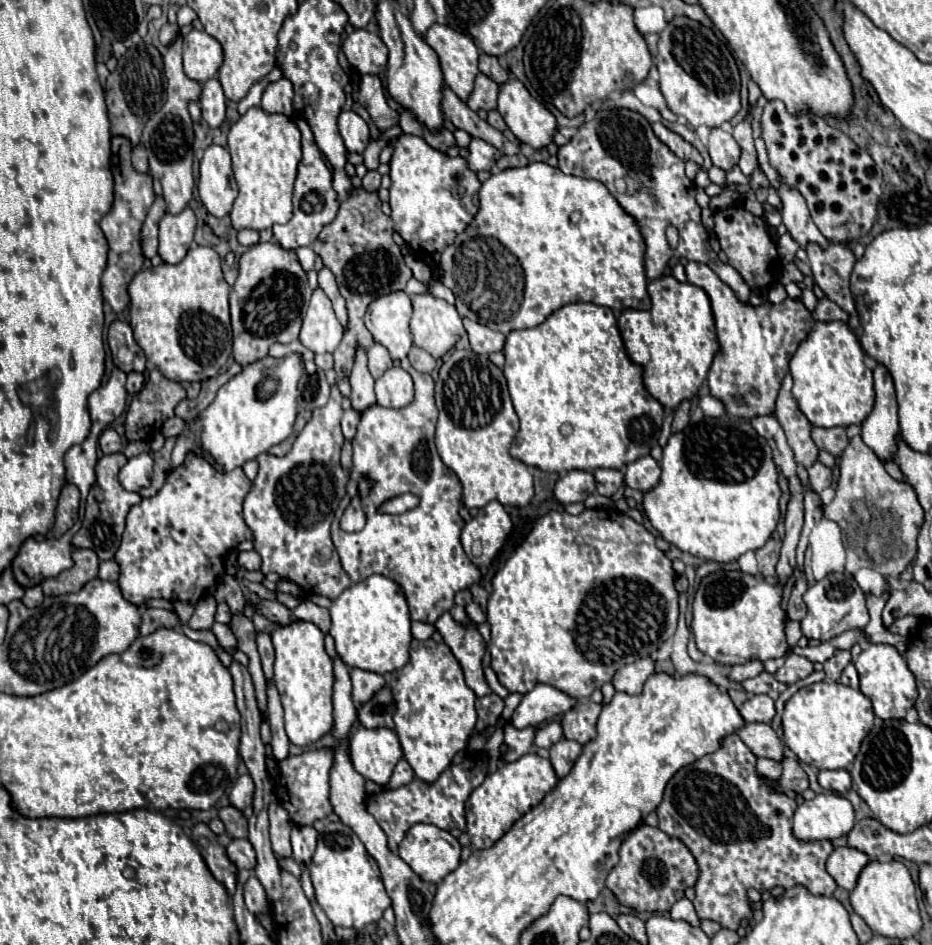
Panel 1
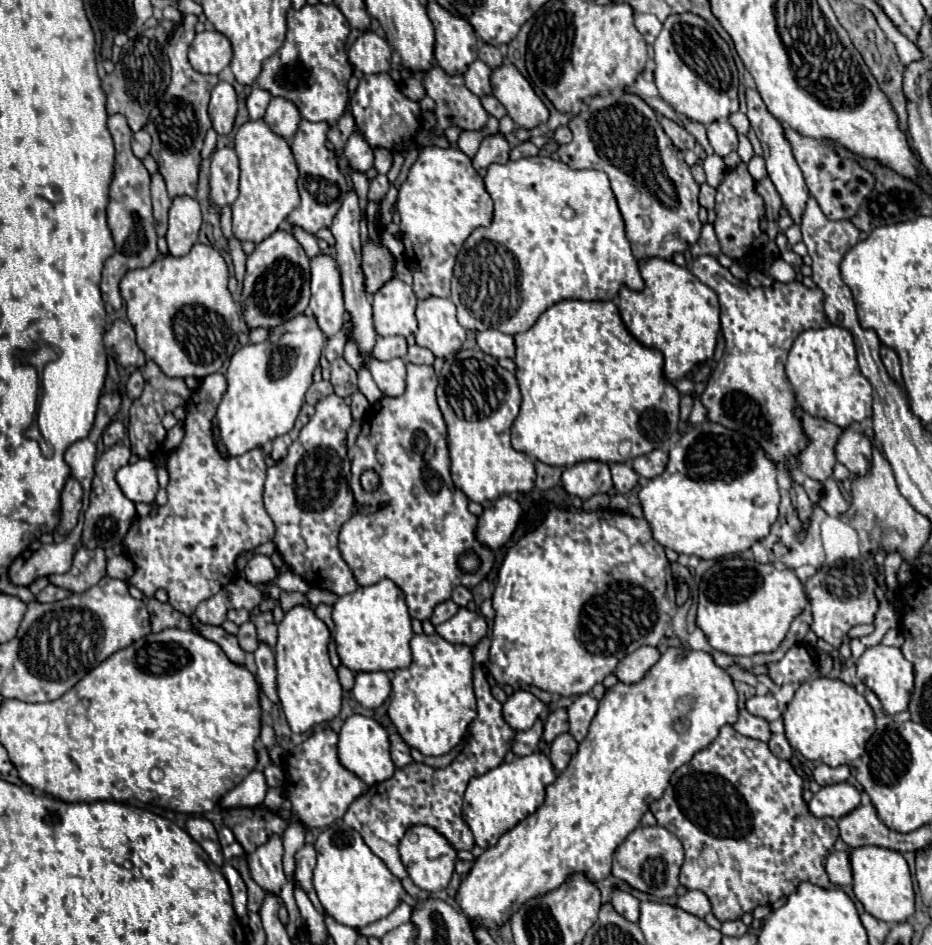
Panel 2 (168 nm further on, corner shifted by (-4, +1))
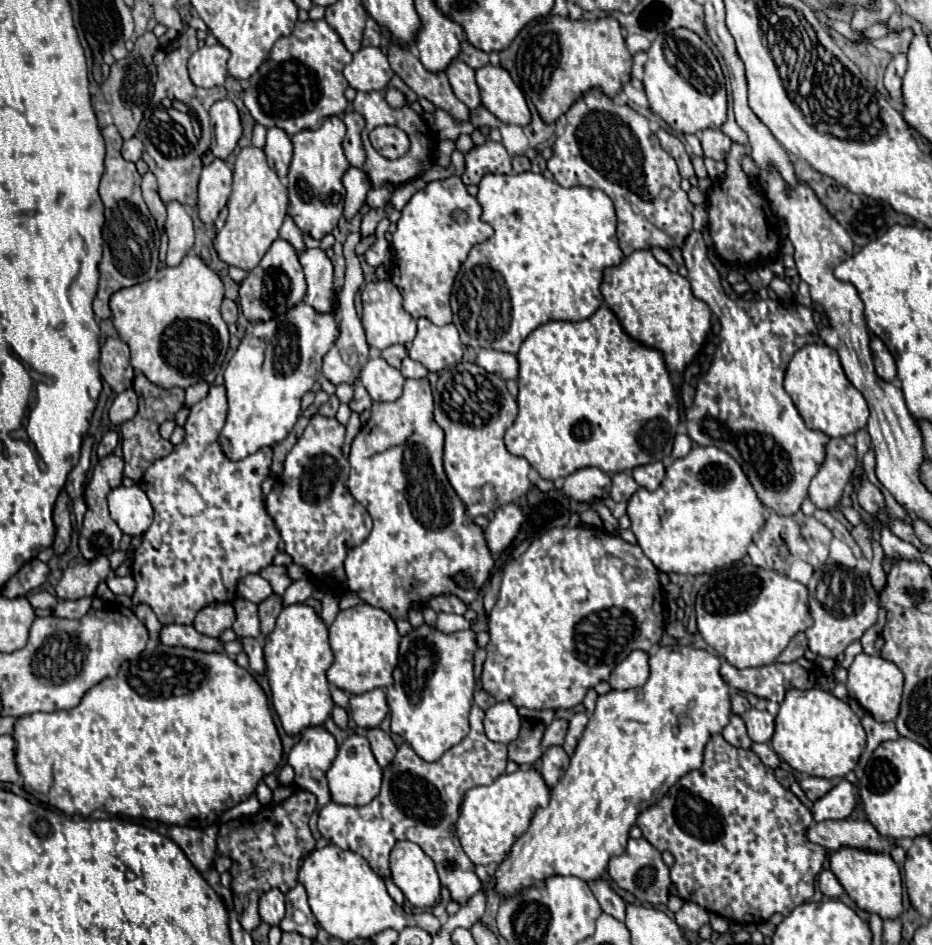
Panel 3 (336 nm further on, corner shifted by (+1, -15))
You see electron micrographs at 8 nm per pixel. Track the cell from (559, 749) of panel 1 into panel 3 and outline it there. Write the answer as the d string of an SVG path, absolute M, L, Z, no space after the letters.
M551 746L545 750L541 760L543 760L543 768L541 768L543 780L549 788L553 788L561 780L561 776L565 774L567 764L569 764L569 756L565 754L565 750L561 746Z

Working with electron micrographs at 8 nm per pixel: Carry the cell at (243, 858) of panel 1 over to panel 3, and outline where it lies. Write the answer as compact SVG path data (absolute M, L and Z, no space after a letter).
M269 890L259 900L259 914L269 926L279 926L285 916L285 900L279 890Z

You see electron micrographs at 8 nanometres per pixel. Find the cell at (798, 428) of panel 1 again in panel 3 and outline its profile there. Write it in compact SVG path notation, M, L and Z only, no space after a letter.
M833 438L827 446L827 458L811 480L809 498L821 510L833 510L839 506L843 488L849 482L857 464L857 452L845 444L843 438Z

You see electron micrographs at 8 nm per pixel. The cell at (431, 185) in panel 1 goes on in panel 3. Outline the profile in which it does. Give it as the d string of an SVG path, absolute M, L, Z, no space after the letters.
M451 176L445 180L435 180L425 186L425 190L419 190L403 208L401 218L397 222L397 230L393 232L393 252L395 252L395 272L391 274L393 284L401 290L403 296L403 308L417 320L427 318L437 326L451 322L451 290L453 282L457 278L457 272L461 264L465 262L469 250L485 242L493 236L493 228L485 222L481 222L481 206L479 202L465 190L465 184L459 180L459 176Z

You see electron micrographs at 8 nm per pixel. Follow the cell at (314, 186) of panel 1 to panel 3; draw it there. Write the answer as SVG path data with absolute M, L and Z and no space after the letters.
M327 116L317 130L303 130L291 136L293 142L293 162L289 168L289 214L295 224L313 238L321 240L329 234L339 218L343 216L343 172L351 168L343 154L343 136L345 124L339 116Z

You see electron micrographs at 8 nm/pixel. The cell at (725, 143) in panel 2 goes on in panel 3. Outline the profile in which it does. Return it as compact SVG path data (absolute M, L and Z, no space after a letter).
M707 128L701 132L701 144L703 144L705 156L719 162L719 160L725 160L731 148L731 138L725 136L719 128Z

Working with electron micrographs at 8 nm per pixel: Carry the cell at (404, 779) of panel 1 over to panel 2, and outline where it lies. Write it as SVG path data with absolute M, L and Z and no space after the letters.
M390 734L390 754L392 754L392 762L396 764L396 768L404 768L414 762L410 756L410 748L400 738L400 734Z

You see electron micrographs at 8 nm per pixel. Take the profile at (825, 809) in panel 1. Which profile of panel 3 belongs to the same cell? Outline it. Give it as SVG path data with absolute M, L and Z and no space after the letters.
M845 778L837 780L835 786L823 796L819 798L811 812L815 822L823 822L823 820L845 820L855 808L855 790L853 784Z

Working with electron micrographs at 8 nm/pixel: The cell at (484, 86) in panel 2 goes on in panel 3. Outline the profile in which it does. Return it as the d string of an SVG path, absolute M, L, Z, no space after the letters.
M455 58L447 70L445 70L447 78L449 78L449 84L455 92L455 96L467 104L467 108L477 108L481 104L481 98L479 98L479 88L477 88L477 82L475 82L475 70L471 66L467 66L461 58Z

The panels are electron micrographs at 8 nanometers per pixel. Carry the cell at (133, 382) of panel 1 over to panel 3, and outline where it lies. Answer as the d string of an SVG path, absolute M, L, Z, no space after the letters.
M125 390L115 396L115 400L109 408L109 420L111 420L111 424L119 426L119 424L131 420L135 416L135 412L137 412L137 394L135 394L135 390Z

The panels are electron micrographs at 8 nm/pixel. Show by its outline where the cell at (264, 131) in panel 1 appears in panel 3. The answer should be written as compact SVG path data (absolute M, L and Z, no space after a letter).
M253 146L243 148L237 156L233 170L233 192L227 202L229 216L213 242L217 256L227 266L237 266L247 272L253 270L261 262L273 240L279 236L279 228L287 214L287 206L287 192L275 170L269 168L263 150Z

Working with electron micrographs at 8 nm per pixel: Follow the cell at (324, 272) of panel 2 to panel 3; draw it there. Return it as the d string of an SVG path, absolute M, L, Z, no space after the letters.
M305 248L299 254L299 262L307 278L305 302L319 312L337 310L333 302L333 264L321 248Z

